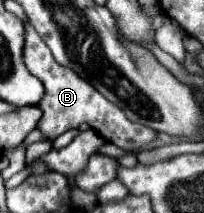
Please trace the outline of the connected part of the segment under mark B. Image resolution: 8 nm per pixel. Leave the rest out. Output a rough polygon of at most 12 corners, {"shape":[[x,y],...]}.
{"shape":[[26,23],[24,63],[44,85],[36,129],[56,139],[88,123],[136,151],[156,131],[132,125]]}

